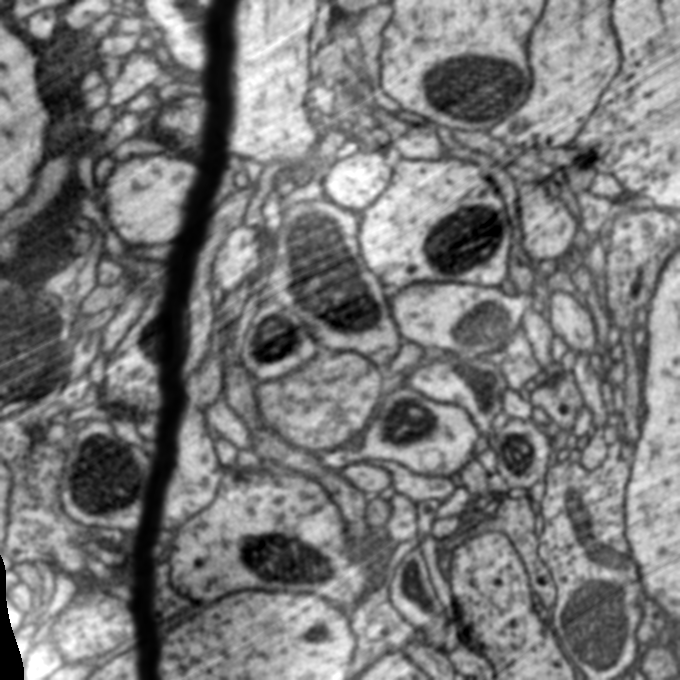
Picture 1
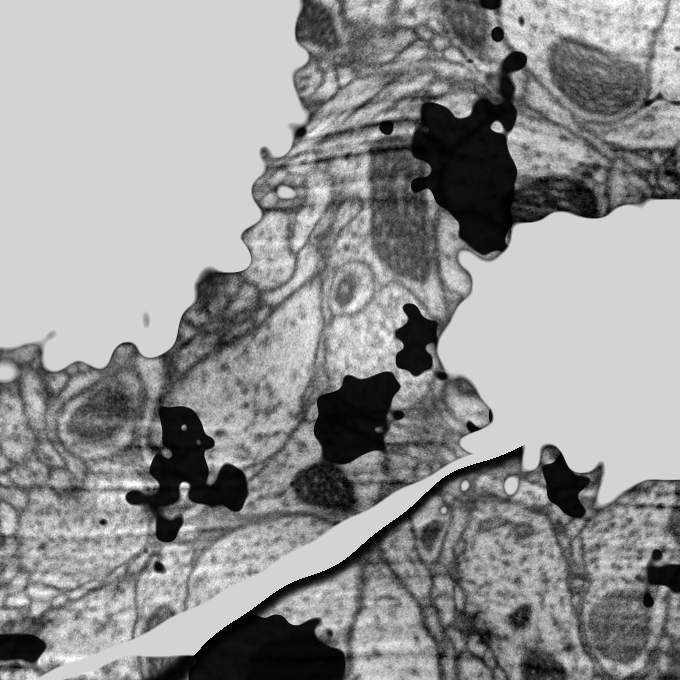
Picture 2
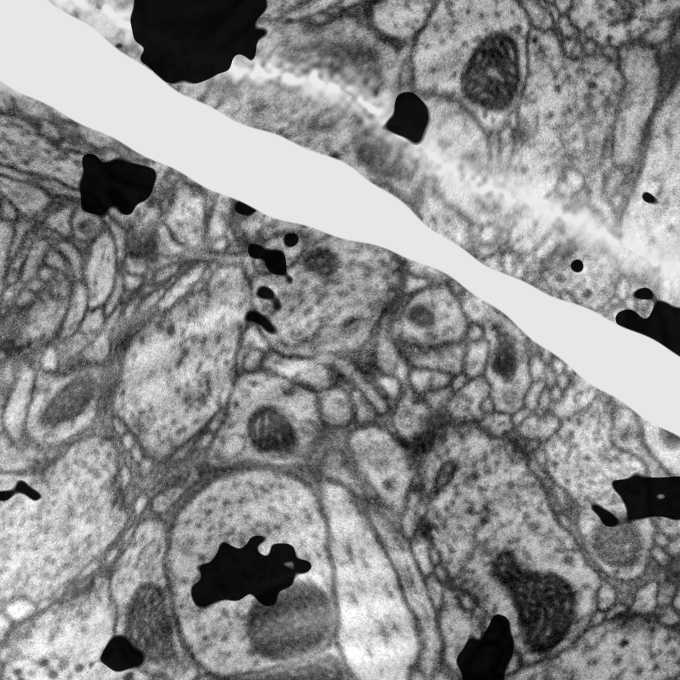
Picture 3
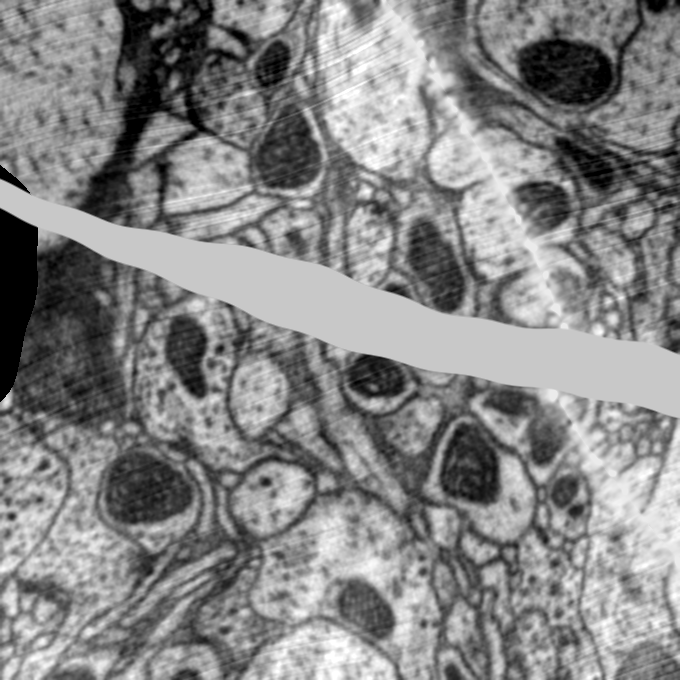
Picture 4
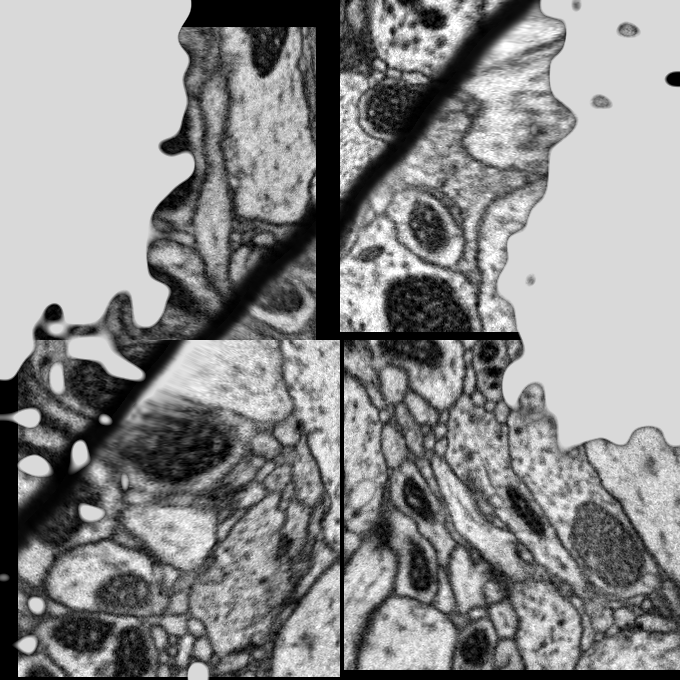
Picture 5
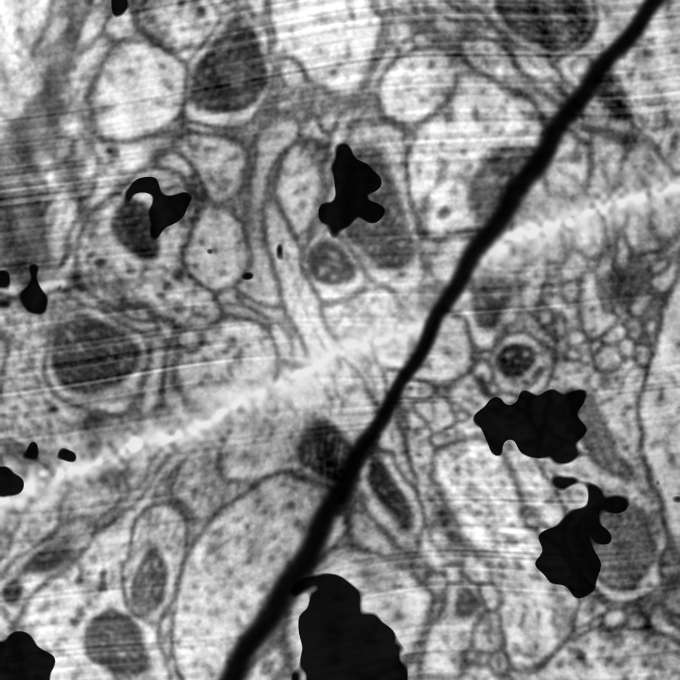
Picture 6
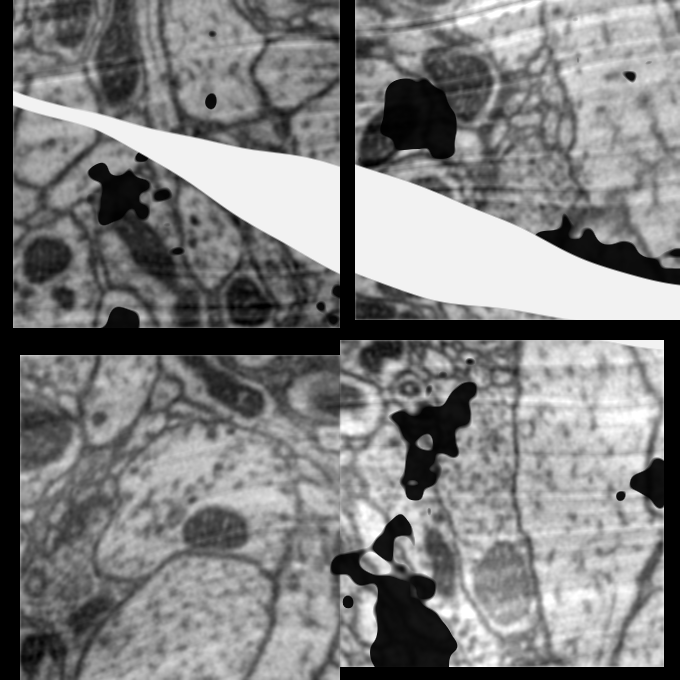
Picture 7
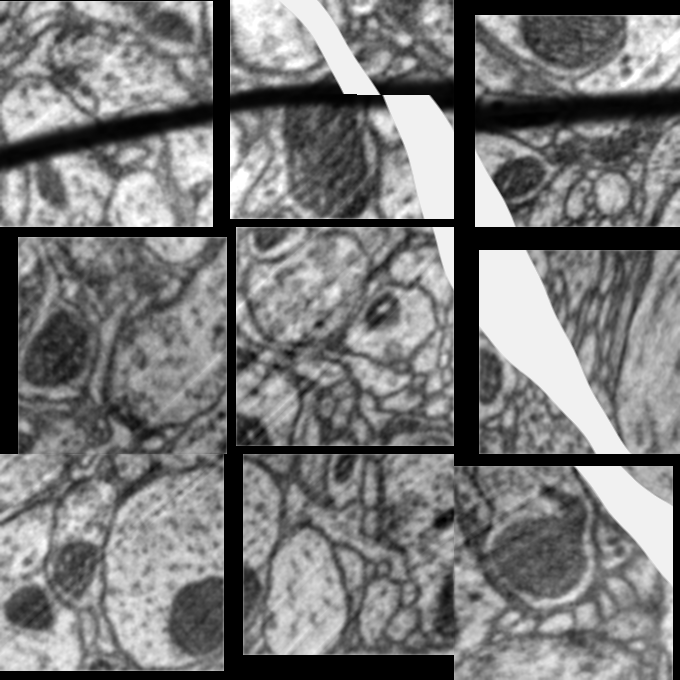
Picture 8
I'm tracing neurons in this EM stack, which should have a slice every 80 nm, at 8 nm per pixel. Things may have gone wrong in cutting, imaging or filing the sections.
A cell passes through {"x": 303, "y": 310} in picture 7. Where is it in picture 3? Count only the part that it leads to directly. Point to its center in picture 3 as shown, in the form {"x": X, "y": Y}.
{"x": 478, "y": 44}

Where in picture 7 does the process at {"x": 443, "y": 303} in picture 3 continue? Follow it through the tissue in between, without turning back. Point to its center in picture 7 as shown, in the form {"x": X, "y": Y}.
{"x": 344, "y": 402}

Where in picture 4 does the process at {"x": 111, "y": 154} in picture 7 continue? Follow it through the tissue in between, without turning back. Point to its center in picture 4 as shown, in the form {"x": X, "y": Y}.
{"x": 192, "y": 229}

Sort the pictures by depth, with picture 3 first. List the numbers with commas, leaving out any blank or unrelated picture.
3, 2, 8, 1, 6, 4, 5, 7

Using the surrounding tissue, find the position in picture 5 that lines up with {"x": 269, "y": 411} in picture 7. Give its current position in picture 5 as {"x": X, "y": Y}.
{"x": 361, "y": 348}

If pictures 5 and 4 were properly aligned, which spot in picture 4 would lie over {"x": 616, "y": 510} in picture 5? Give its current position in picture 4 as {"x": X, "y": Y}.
{"x": 675, "y": 654}

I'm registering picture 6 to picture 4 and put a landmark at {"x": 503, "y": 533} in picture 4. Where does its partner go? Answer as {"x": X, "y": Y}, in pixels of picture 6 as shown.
{"x": 443, "y": 382}

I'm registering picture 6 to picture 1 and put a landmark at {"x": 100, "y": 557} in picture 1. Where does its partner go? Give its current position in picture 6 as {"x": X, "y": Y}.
{"x": 73, "y": 444}

